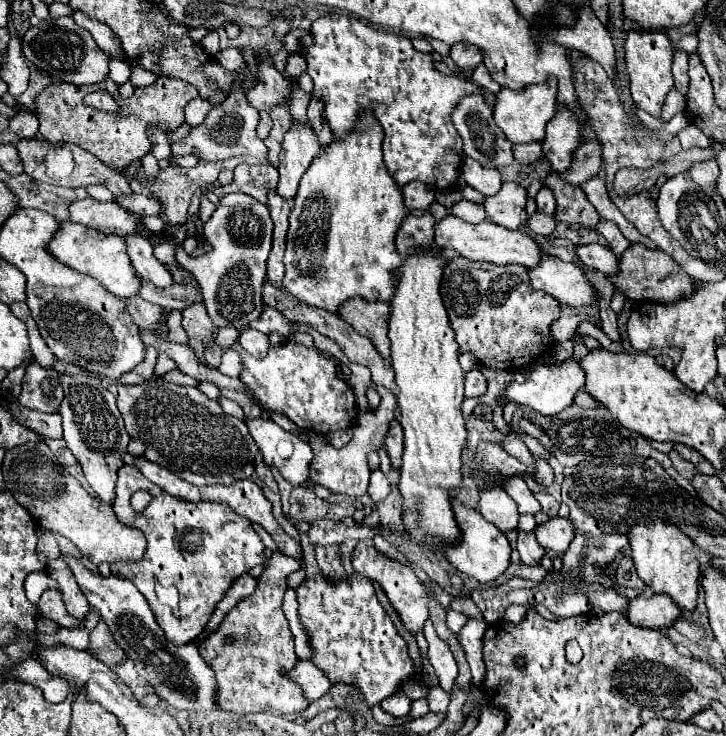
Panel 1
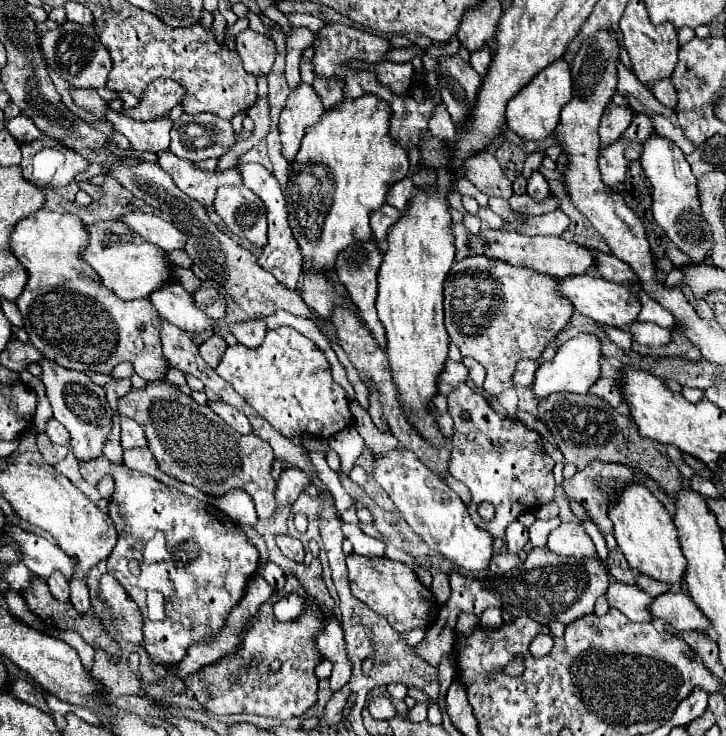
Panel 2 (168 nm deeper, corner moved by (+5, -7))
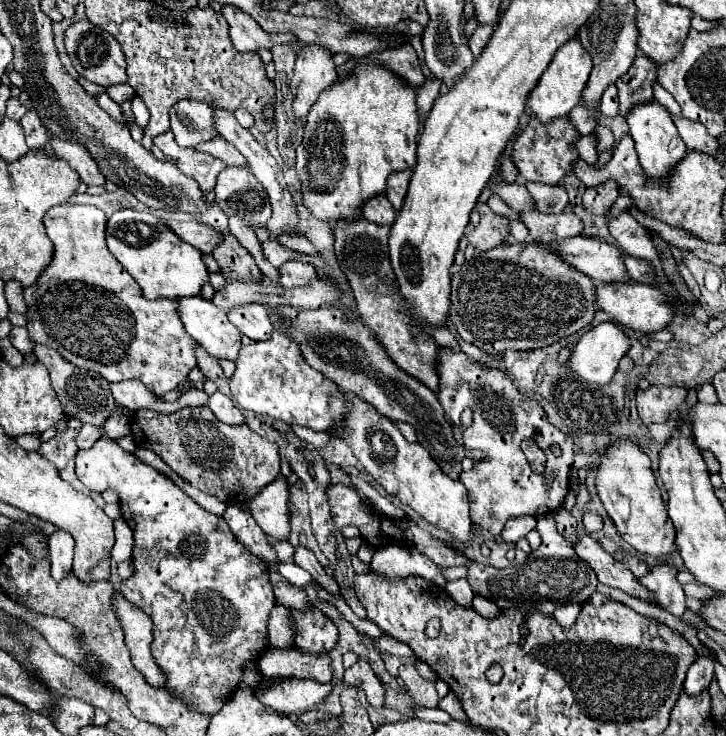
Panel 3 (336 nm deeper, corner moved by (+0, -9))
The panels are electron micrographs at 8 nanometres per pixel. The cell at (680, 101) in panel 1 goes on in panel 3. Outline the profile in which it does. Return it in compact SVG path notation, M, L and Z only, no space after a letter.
M607 180L583 194L583 206L593 214L609 214L617 198L619 198L619 184Z

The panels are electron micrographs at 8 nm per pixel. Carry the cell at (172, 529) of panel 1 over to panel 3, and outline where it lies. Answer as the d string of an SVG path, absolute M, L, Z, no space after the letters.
M99 438L89 450L79 450L77 452L77 458L75 458L75 464L77 464L77 476L79 480L85 484L85 486L94 492L101 493L107 489L112 489L119 494L119 500L121 500L121 516L125 518L125 522L133 528L133 540L135 540L135 546L133 546L133 574L121 582L121 588L119 592L137 608L141 610L143 614L147 614L151 620L153 620L153 642L151 642L151 654L155 658L155 662L165 670L167 674L167 688L171 692L175 692L179 698L183 698L187 704L191 702L195 710L203 712L203 714L209 714L213 716L225 702L227 698L231 698L231 694L239 688L245 688L245 686L251 686L251 688L267 688L267 682L261 680L261 676L253 670L253 660L259 658L265 650L265 644L267 644L267 620L269 620L269 612L273 610L273 590L271 590L271 584L269 584L269 568L267 564L263 564L263 560L259 560L255 554L247 552L247 548L243 544L239 544L233 536L233 532L229 530L227 522L211 512L207 512L205 508L201 508L197 502L193 502L183 490L179 490L165 474L157 472L155 468L139 462L133 454L125 452L123 448L119 448L117 442L111 442L111 438Z

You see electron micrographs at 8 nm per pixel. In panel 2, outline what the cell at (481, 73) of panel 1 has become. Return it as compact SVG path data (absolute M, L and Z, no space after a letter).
M484 44L480 50L470 52L470 64L480 76L486 74L486 68L490 66L490 60L492 60L492 50L490 50L488 44Z

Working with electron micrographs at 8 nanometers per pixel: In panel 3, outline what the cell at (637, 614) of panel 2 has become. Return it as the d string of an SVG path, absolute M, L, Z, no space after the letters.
M655 566L645 578L639 578L639 584L653 592L653 602L673 616L683 616L686 611L686 598L683 586L675 580L675 568L671 566Z

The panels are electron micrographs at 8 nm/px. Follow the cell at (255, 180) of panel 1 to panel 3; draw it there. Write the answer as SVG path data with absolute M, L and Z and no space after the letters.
M171 132L157 136L153 144L159 146L163 150L163 154L171 162L175 162L179 166L179 170L183 170L183 174L187 174L189 178L195 178L195 182L199 184L199 188L203 192L211 192L217 182L217 174L221 174L221 170L227 168L225 162L211 158L211 154L203 154L203 152L189 150L189 148L187 150L179 148L175 144Z

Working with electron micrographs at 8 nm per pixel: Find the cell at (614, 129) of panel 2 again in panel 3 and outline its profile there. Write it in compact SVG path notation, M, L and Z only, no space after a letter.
M637 54L629 72L617 82L619 88L619 116L627 116L635 106L649 104L653 100L653 82L657 64L645 54Z

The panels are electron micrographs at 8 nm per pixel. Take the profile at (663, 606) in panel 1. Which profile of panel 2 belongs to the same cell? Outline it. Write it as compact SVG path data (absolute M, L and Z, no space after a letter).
M666 592L656 596L650 612L656 620L662 618L672 624L674 630L706 630L710 626L710 620L684 592Z

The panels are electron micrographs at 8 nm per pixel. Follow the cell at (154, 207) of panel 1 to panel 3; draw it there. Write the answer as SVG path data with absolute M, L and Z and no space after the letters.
M51 138L51 150L57 158L67 160L69 166L79 174L79 178L87 184L87 186L95 186L95 178L103 178L103 174L99 172L95 160L89 156L89 152L85 148L81 148L75 142L63 142L57 138Z

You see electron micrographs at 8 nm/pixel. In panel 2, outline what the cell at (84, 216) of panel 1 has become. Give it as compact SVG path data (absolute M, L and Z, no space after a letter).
M130 212L130 214L122 216L120 220L130 224L130 228L134 228L134 232L138 232L146 242L156 244L166 252L184 248L184 244L186 244L186 236L182 232L178 232L178 228L174 224L162 220L160 216Z

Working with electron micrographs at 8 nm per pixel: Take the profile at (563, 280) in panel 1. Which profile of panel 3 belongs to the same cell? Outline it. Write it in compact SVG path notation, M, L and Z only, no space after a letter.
M611 282L611 284L601 284L595 290L597 296L597 308L609 314L617 324L627 326L631 330L649 334L655 330L661 330L667 326L667 322L673 318L675 310L667 304L663 294L655 286L647 284L635 284L635 282Z

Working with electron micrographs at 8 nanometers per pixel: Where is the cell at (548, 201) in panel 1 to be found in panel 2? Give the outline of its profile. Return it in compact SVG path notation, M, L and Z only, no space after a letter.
M534 170L534 172L530 174L526 192L528 192L528 194L534 198L534 200L538 200L538 202L542 202L542 200L546 200L546 198L550 196L548 182L546 182L546 178L542 176L542 172L540 172L540 170Z

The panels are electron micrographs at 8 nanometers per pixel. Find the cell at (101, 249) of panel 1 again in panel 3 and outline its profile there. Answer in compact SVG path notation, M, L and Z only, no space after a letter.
M137 210L115 212L107 222L105 240L115 260L135 278L147 300L197 296L201 286L209 282L209 272L201 260L201 252L179 240L165 228L163 220L153 214Z

